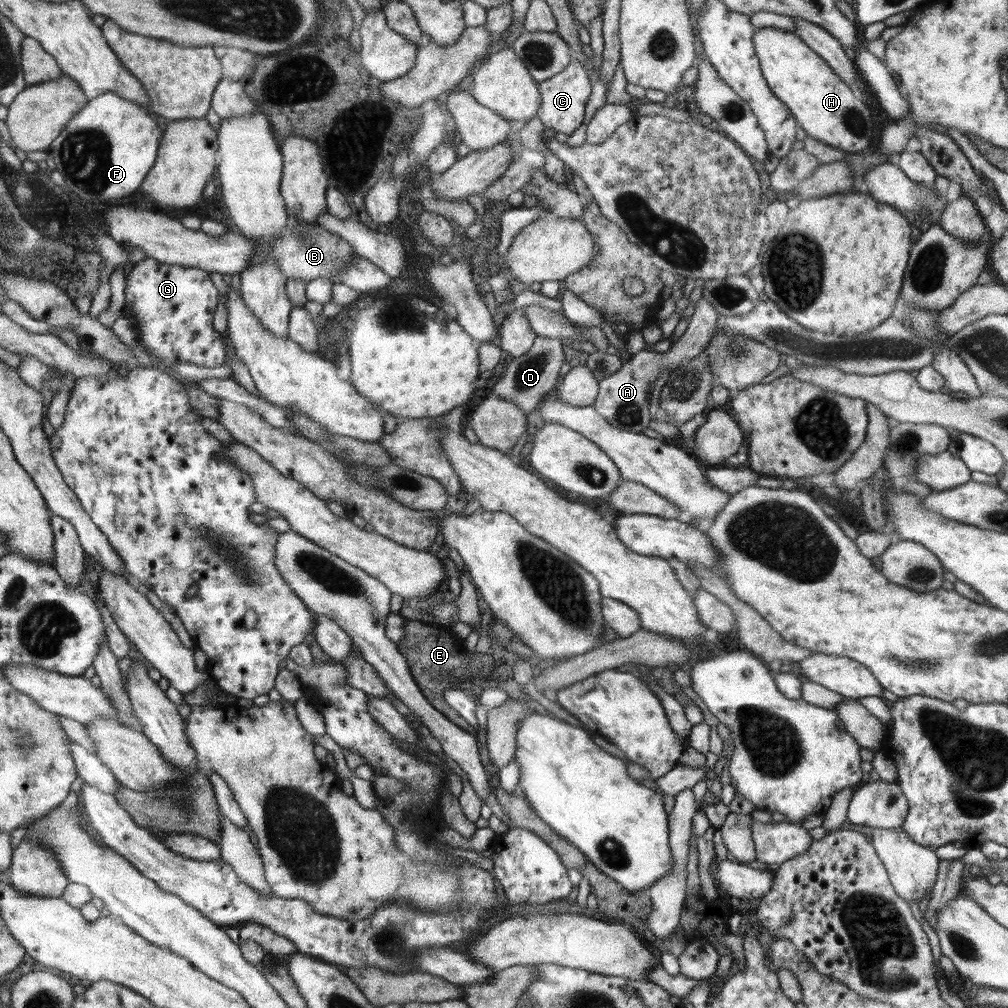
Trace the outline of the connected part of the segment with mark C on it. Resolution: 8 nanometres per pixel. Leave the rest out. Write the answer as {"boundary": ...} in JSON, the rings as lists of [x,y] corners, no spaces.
{"boundary":[[[571,59],[570,64],[562,72],[539,83],[538,90],[541,94],[541,105],[538,109],[537,117],[542,122],[544,128],[570,136],[582,125],[584,108],[591,93],[588,76],[587,70],[576,59]]]}

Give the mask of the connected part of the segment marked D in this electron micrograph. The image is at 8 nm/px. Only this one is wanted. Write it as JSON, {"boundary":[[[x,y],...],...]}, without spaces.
{"boundary":[[[536,336],[531,350],[520,357],[516,357],[513,362],[507,366],[506,373],[499,377],[492,389],[492,394],[498,398],[516,404],[520,410],[527,415],[536,410],[536,407],[542,401],[542,398],[552,391],[558,385],[560,378],[560,369],[565,361],[563,344],[559,339],[548,339]]]}

